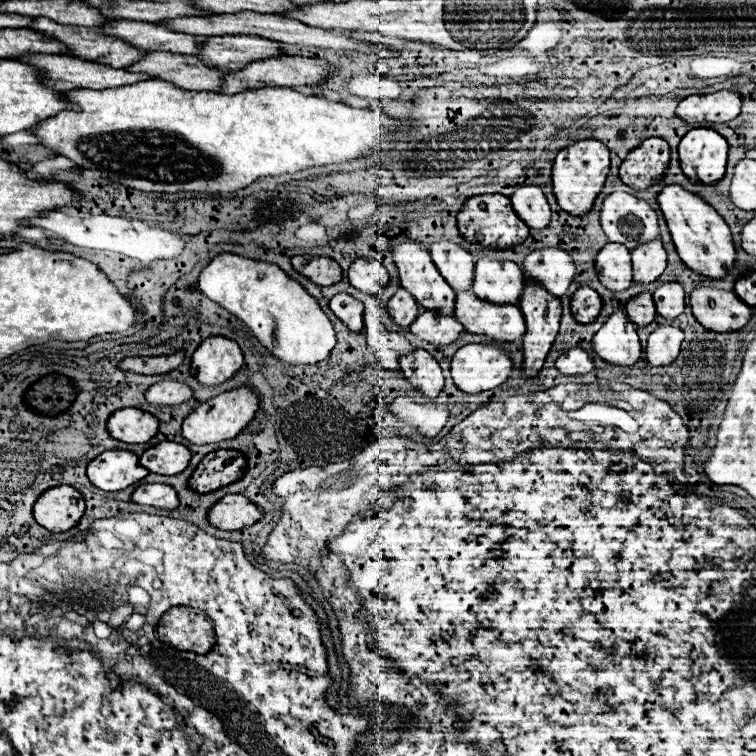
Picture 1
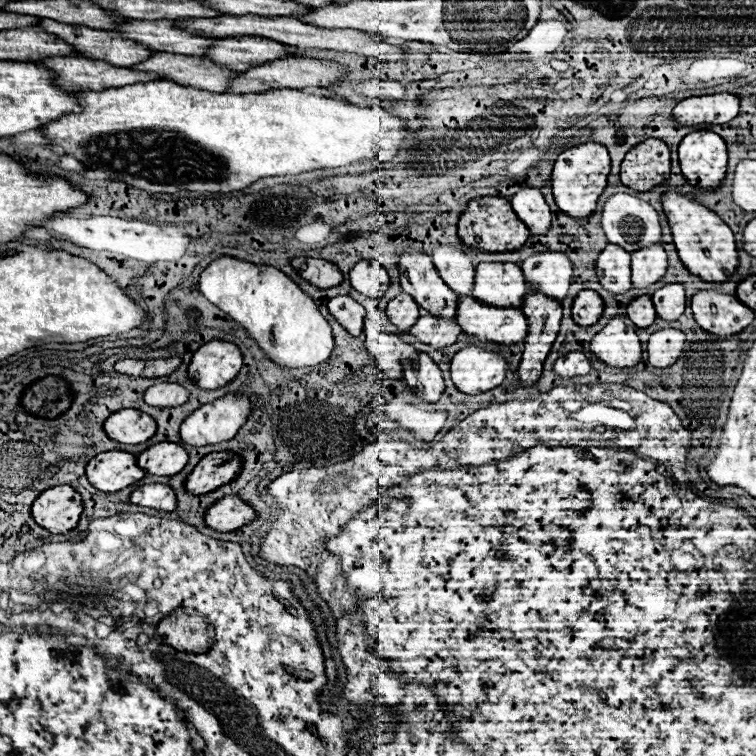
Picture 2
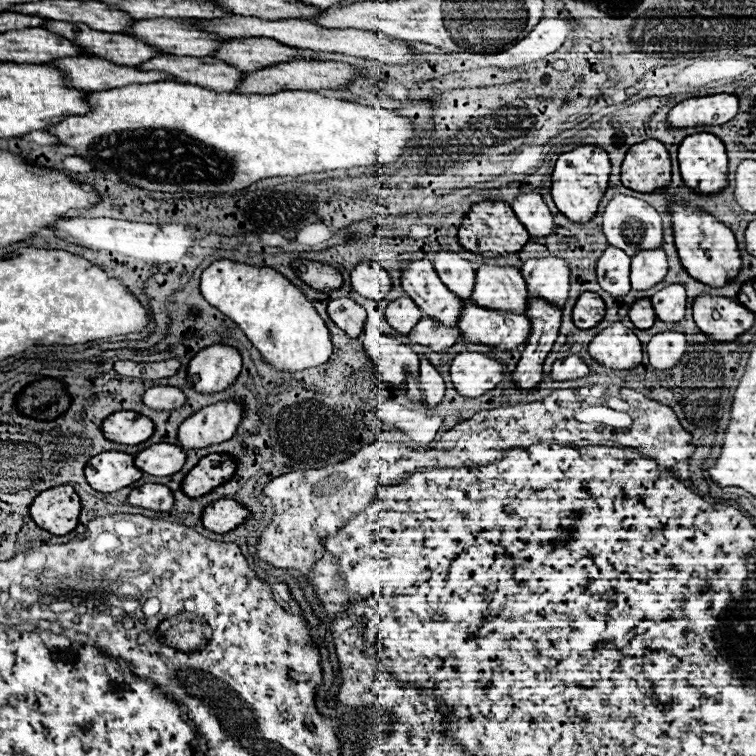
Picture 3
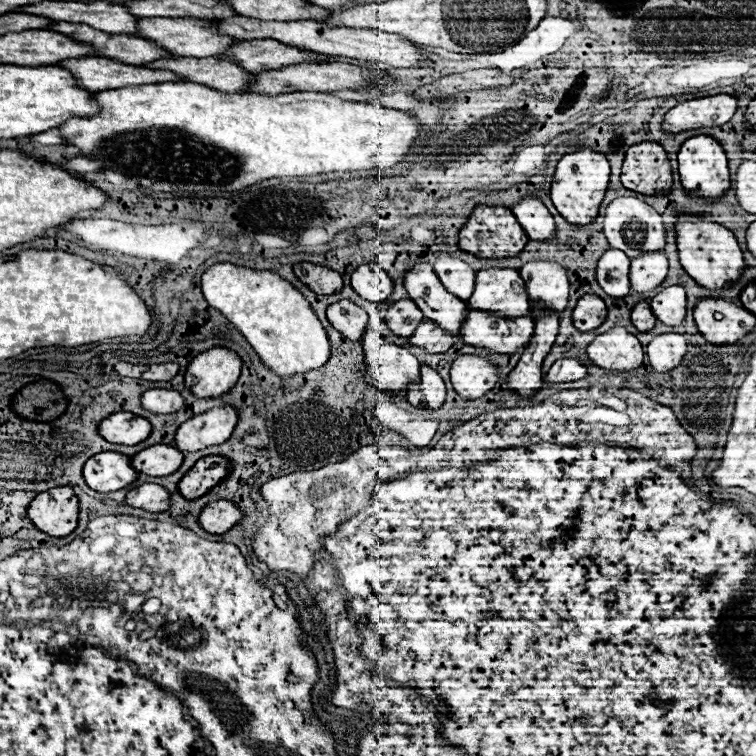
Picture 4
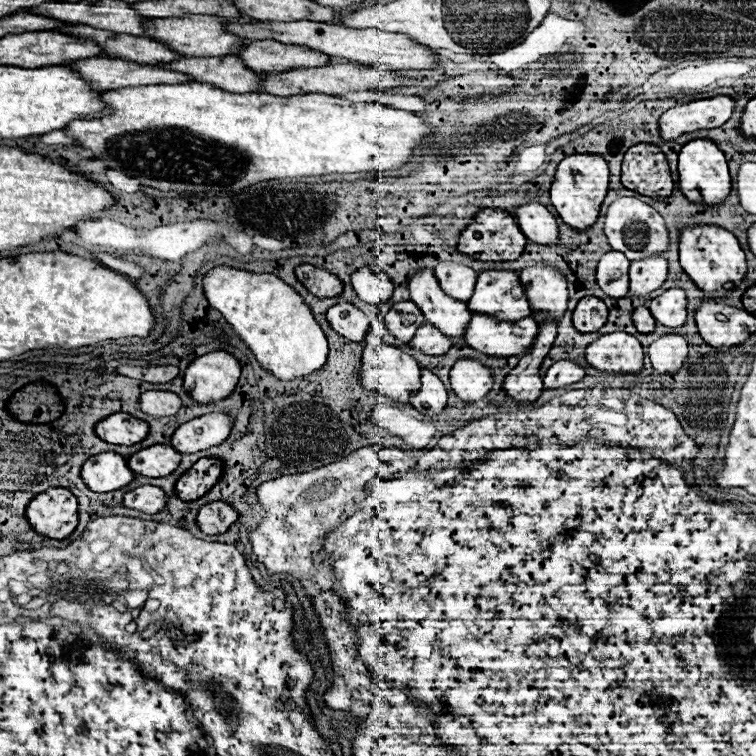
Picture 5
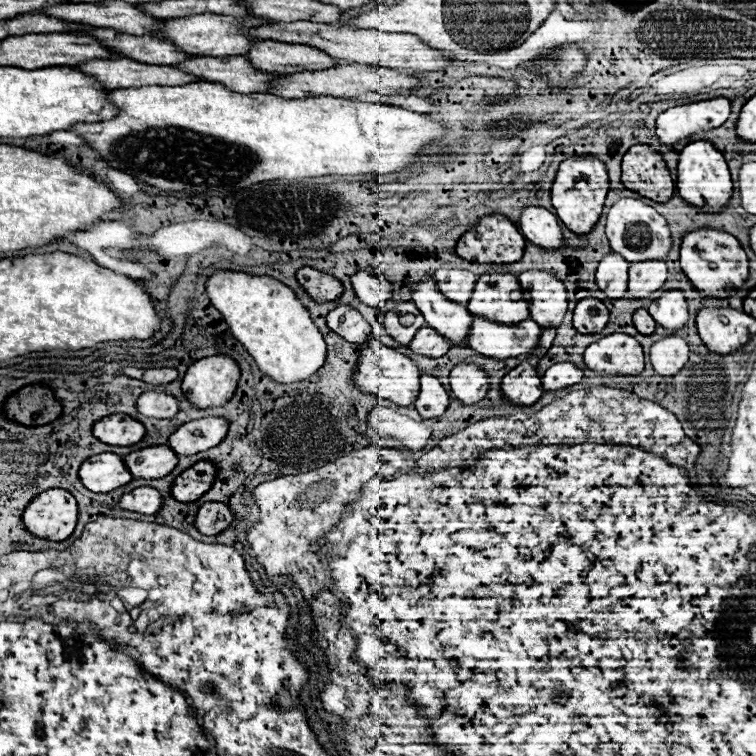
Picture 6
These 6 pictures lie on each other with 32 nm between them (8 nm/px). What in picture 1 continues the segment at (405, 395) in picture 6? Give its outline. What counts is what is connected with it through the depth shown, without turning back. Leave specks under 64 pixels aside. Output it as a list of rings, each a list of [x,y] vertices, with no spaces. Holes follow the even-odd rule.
[[[370,312],[364,314],[364,326],[368,346],[374,350],[380,366],[386,370],[398,370],[398,358],[412,350],[412,344],[404,338],[404,334],[386,330],[386,326],[380,324],[378,316]]]

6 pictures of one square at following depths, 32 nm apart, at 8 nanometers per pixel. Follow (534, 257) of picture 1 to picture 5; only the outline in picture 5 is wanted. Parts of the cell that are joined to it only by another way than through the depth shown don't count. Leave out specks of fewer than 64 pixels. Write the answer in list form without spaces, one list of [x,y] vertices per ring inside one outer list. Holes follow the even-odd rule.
[[[536,264],[520,270],[520,280],[528,296],[532,316],[540,320],[556,320],[566,312],[568,282],[564,274],[552,266]]]

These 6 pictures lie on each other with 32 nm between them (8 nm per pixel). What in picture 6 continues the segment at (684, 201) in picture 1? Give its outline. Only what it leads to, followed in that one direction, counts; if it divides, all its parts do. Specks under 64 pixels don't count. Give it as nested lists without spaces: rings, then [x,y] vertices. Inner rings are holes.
[[[698,228],[692,232],[686,232],[682,236],[680,244],[680,266],[684,274],[690,278],[690,282],[706,296],[710,298],[730,298],[734,294],[722,294],[722,292],[734,292],[740,288],[748,278],[748,258],[742,250],[740,242],[722,230],[716,228]]]

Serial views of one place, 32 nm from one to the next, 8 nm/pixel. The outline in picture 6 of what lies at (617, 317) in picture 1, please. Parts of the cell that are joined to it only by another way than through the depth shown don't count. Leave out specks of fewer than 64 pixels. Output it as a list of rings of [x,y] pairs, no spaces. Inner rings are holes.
[[[610,334],[586,348],[584,362],[590,370],[610,376],[634,376],[644,370],[644,352],[636,338],[628,334]]]

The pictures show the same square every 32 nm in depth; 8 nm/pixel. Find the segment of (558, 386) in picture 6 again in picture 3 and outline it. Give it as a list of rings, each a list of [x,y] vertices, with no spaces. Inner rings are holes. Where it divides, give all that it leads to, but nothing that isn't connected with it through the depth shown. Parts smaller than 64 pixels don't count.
[[[572,354],[568,358],[560,358],[552,366],[552,378],[554,380],[574,380],[574,378],[586,376],[588,372],[590,372],[588,364],[578,354]]]

